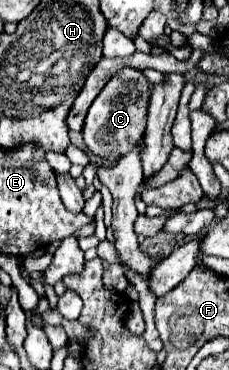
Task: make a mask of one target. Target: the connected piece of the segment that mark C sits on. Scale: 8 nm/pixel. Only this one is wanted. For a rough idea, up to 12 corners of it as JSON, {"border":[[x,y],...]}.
{"border":[[119,69],[101,89],[81,135],[117,163],[145,135],[151,85]]}

